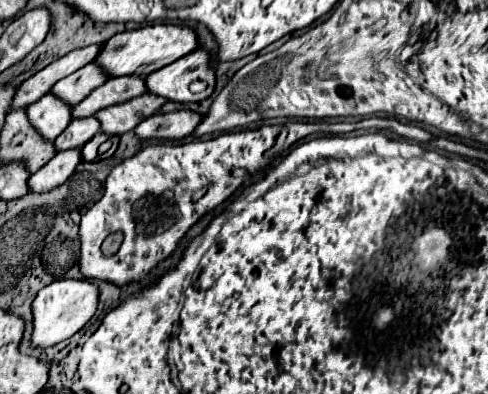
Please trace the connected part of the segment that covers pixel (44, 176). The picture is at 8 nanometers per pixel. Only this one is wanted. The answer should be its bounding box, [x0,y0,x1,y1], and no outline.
[29,148,81,192]

